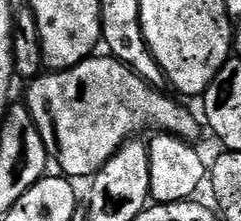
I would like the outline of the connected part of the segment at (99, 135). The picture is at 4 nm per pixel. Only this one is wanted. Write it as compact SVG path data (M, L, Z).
M98 53L89 59L80 61L80 65L70 67L67 71L43 73L37 79L29 80L24 96L26 108L34 119L36 129L46 146L47 156L58 162L63 176L71 180L89 180L106 164L108 157L119 151L126 140L133 139L139 133L151 127L151 132L174 135L177 139L194 141L198 135L198 123L194 115L186 107L177 103L177 98L169 99L157 87L150 87L132 69L128 69L120 61L110 58L109 54Z

